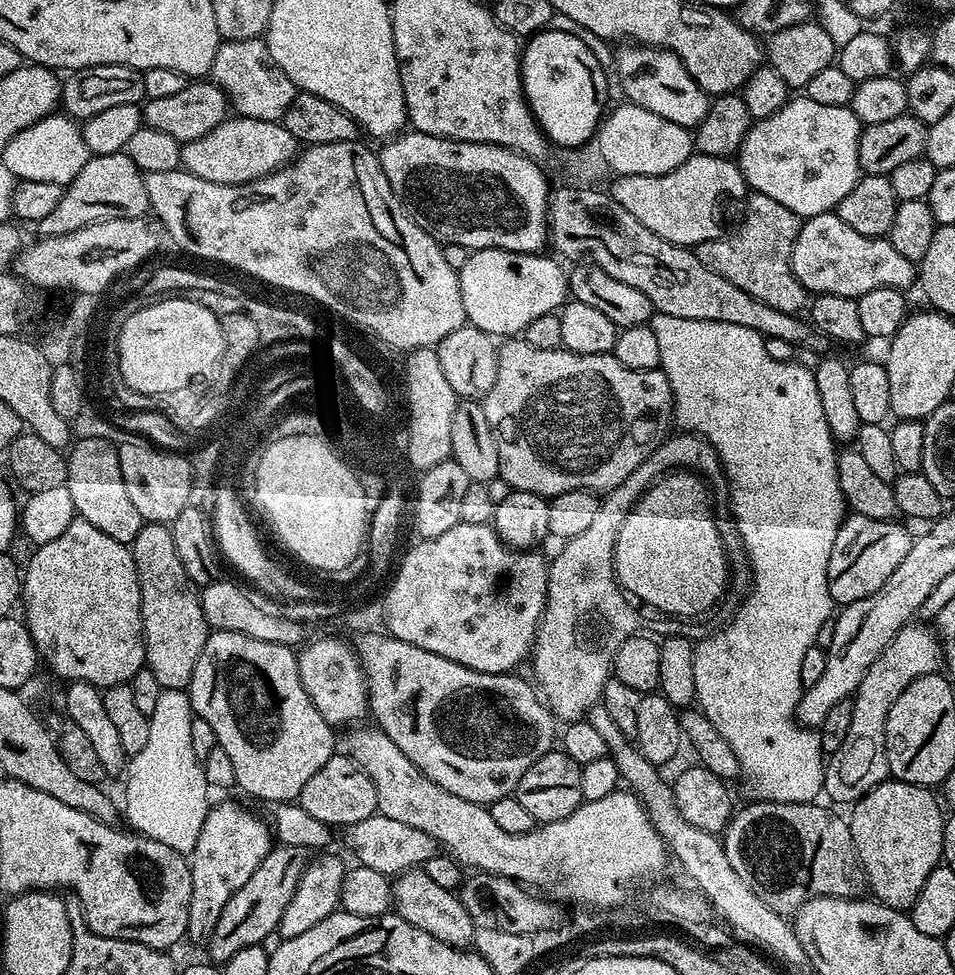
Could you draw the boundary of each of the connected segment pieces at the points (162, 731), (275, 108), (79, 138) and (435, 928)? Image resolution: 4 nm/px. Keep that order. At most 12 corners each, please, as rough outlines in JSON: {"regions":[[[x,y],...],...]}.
{"regions":[[[185,689],[161,690],[122,816],[177,850],[210,807]],[[263,39],[224,40],[210,73],[237,117],[283,121],[297,87]],[[53,114],[14,134],[2,162],[17,181],[66,186],[89,155]],[[423,870],[395,877],[395,915],[467,949],[478,925]]]}

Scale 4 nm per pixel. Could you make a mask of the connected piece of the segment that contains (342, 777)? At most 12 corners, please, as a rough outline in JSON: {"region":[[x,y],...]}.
{"region":[[334,754],[302,786],[302,810],[329,826],[377,815],[366,770]]}

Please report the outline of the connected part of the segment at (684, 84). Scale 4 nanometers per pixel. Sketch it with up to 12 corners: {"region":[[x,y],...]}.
{"region":[[664,48],[614,56],[631,103],[689,130],[710,97]]}

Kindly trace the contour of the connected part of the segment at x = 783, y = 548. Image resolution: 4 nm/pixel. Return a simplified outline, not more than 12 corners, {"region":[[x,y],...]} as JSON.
{"region":[[651,321],[720,459],[752,593],[694,647],[756,800],[823,793],[794,719],[846,515],[814,371]]}

